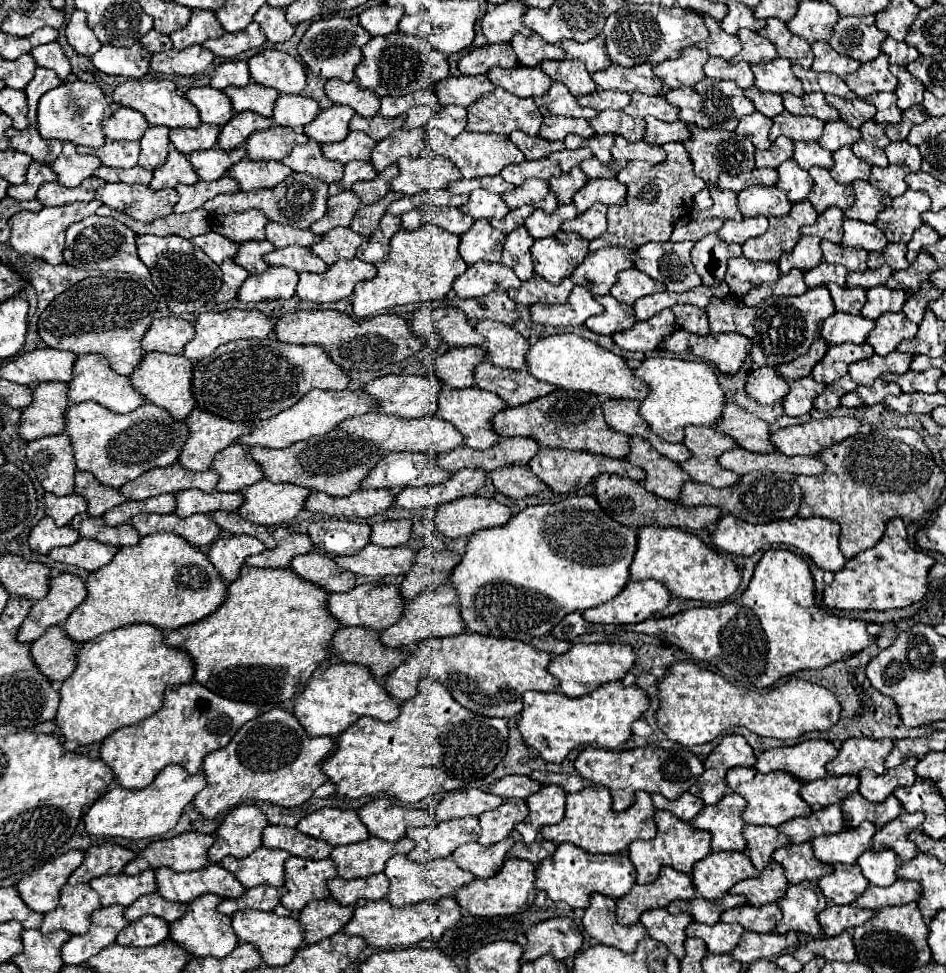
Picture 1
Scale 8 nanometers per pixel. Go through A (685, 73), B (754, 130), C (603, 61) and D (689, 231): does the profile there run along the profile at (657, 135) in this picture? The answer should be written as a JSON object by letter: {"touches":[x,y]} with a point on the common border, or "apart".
{"A":"apart","B":"apart","C":"apart","D":"apart"}

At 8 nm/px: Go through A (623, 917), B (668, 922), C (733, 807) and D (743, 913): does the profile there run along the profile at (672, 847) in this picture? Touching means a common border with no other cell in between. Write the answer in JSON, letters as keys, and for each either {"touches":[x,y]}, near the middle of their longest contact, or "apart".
{"A":{"touches":[659,872]},"B":"apart","C":{"touches":[704,830]},"D":"apart"}

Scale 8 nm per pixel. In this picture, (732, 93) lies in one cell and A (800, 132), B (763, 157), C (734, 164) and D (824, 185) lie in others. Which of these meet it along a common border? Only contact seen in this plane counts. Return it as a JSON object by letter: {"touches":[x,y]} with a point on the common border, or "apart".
{"A":"apart","B":"apart","C":{"touches":[710,128]},"D":"apart"}

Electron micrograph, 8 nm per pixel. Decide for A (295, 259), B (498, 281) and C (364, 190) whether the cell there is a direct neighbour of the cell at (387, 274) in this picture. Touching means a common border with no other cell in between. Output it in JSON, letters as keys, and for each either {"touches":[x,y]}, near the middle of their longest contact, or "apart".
{"A":"apart","B":{"touches":[458,276]},"C":"apart"}

